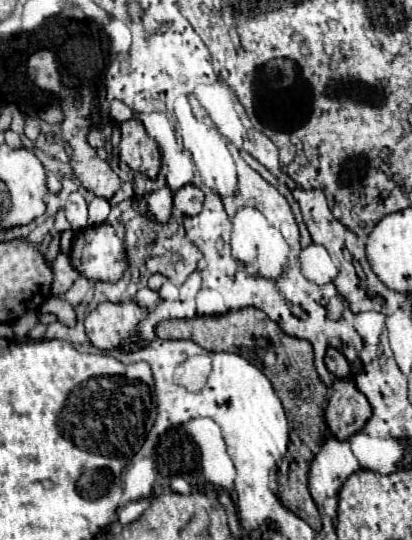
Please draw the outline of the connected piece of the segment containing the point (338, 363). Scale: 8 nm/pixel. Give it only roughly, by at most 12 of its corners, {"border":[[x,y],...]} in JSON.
{"border":[[327,349],[325,365],[337,379],[351,377],[349,361],[337,349]]}

